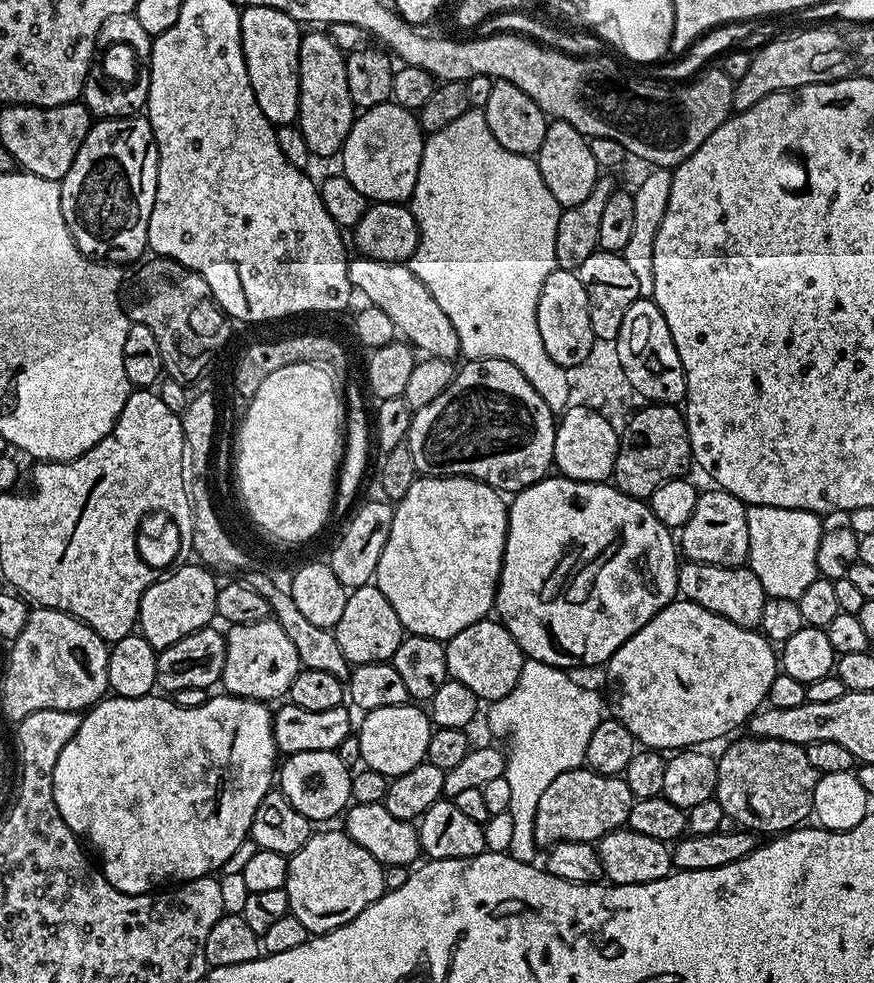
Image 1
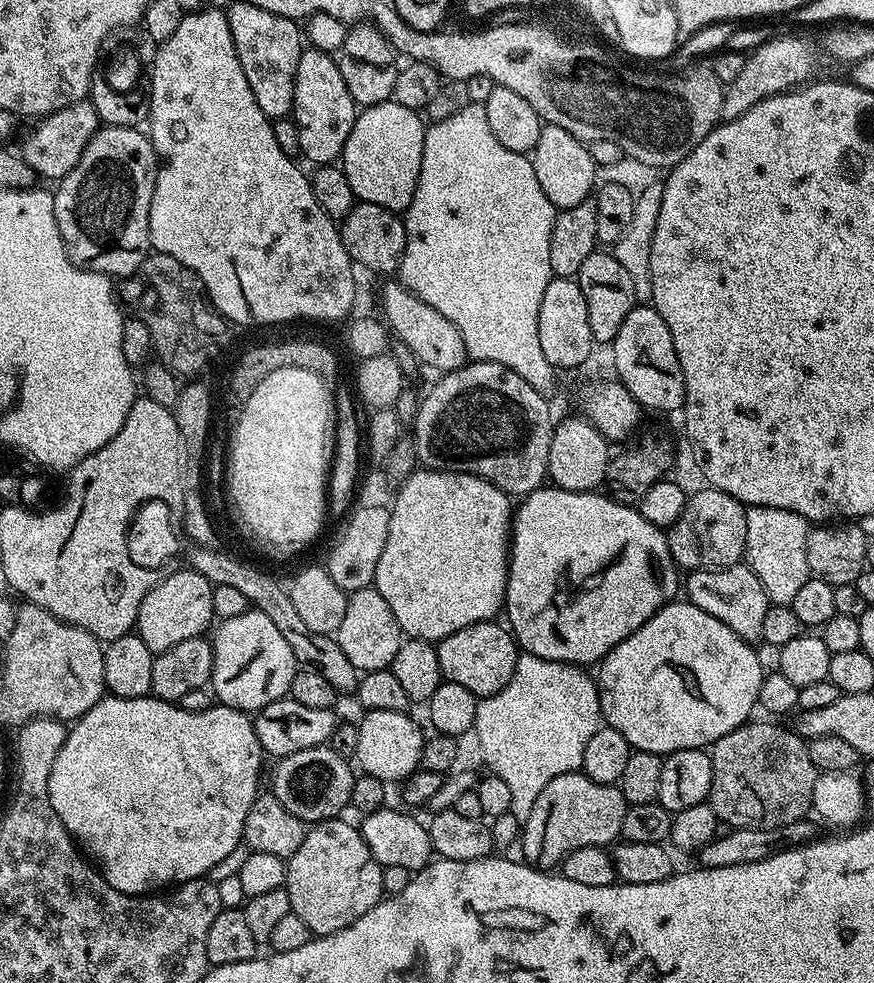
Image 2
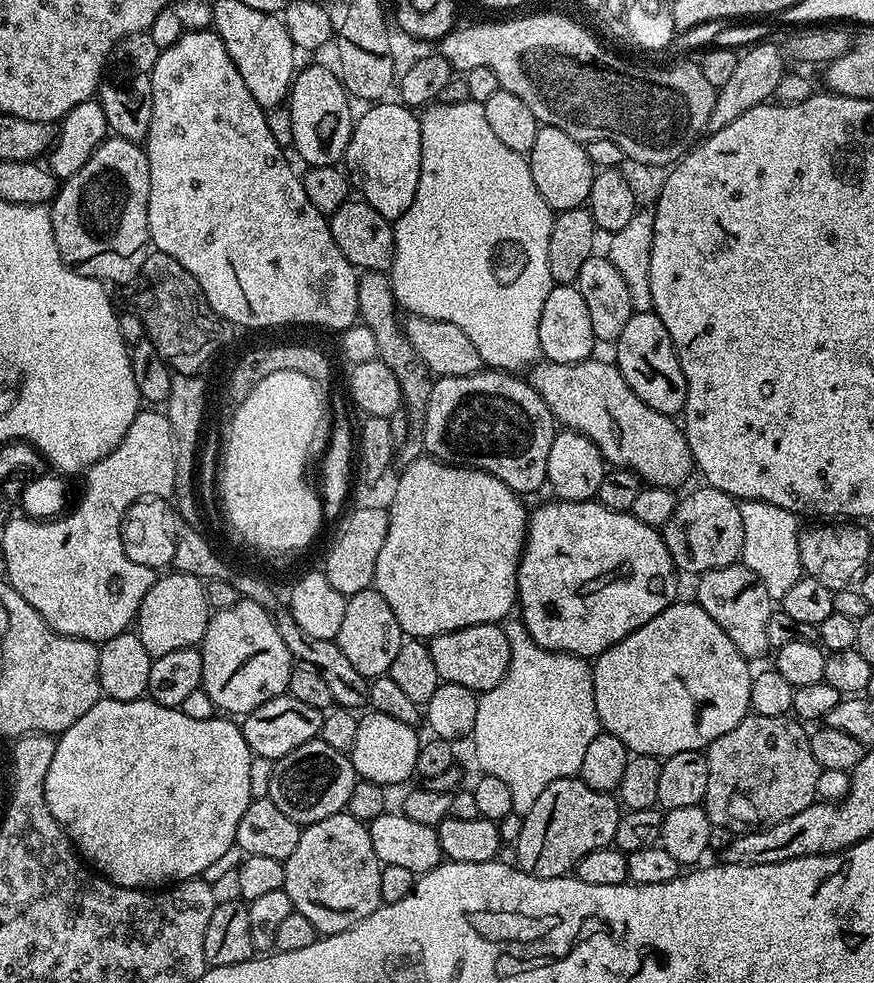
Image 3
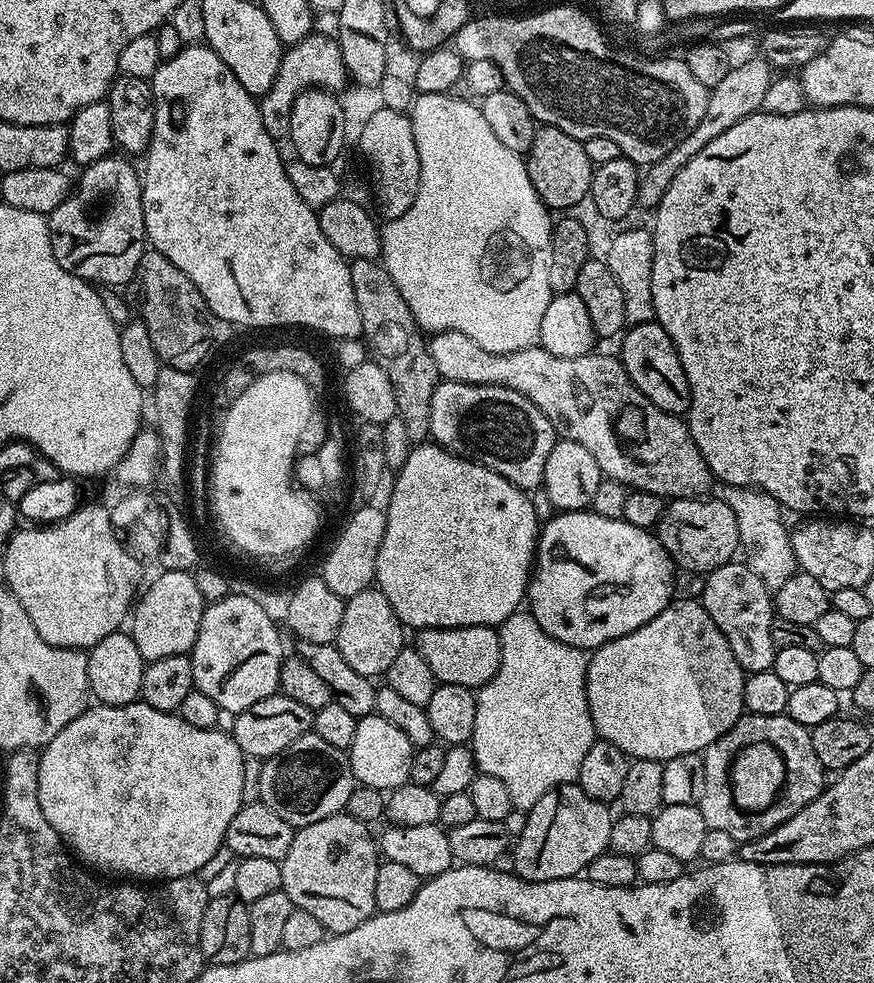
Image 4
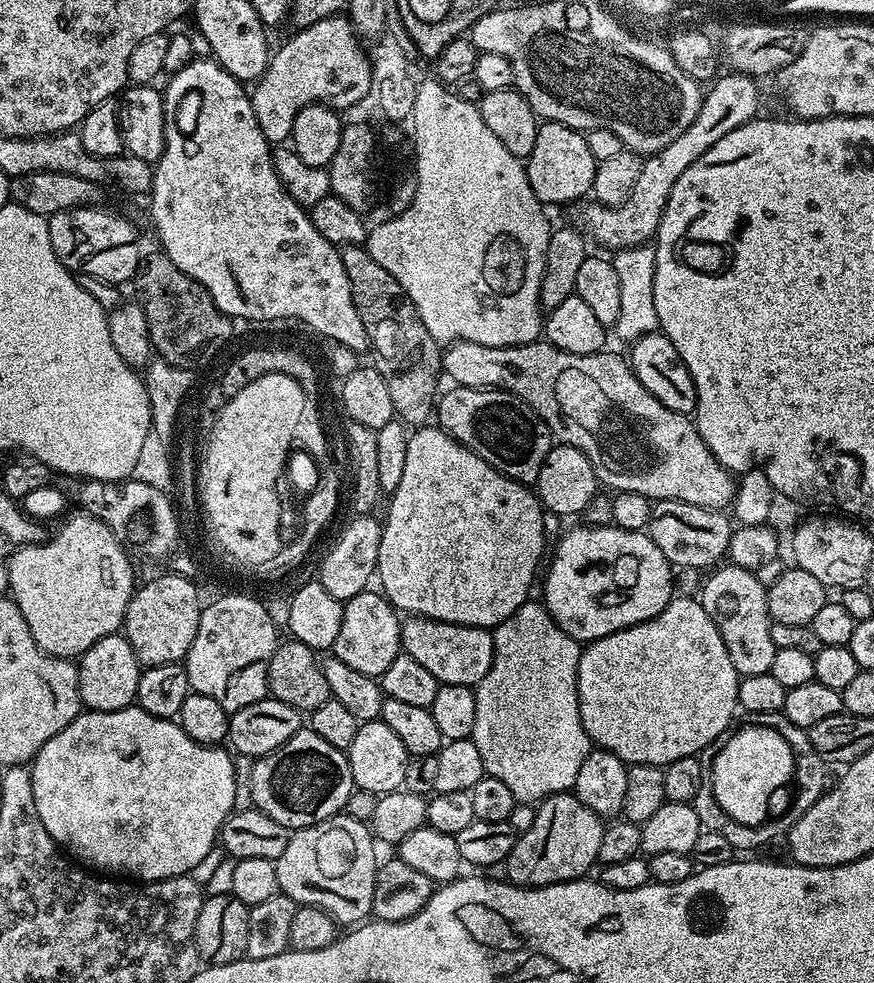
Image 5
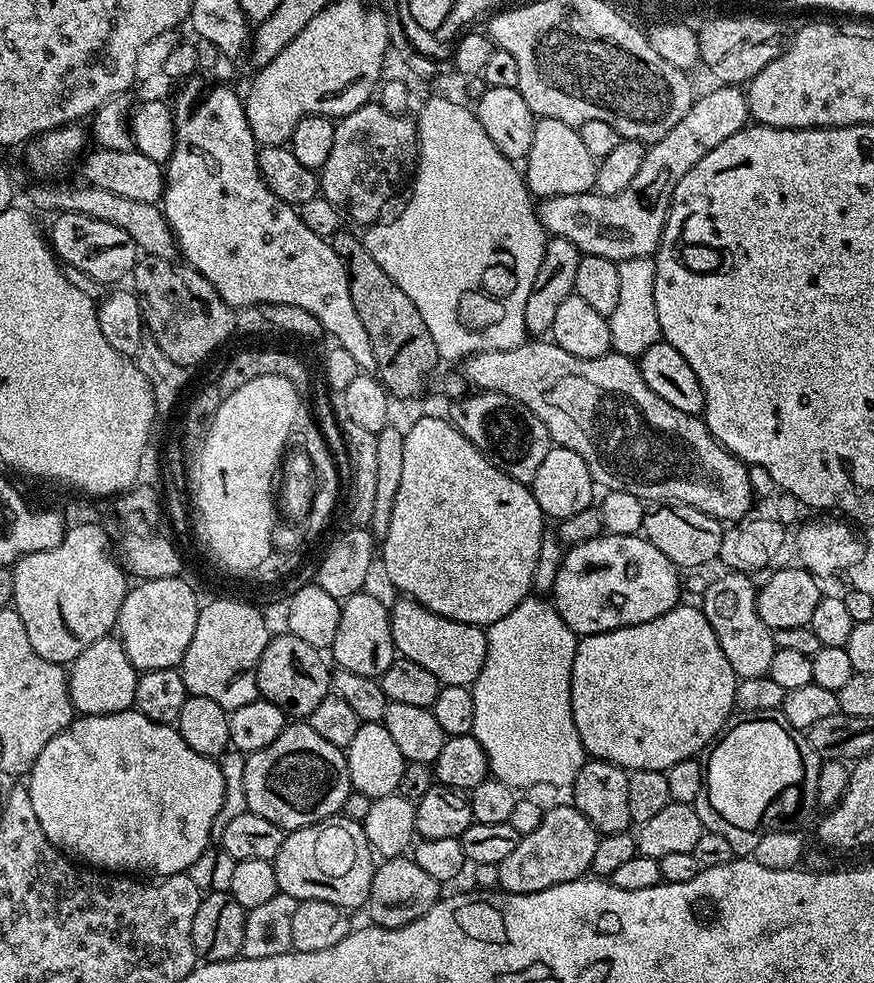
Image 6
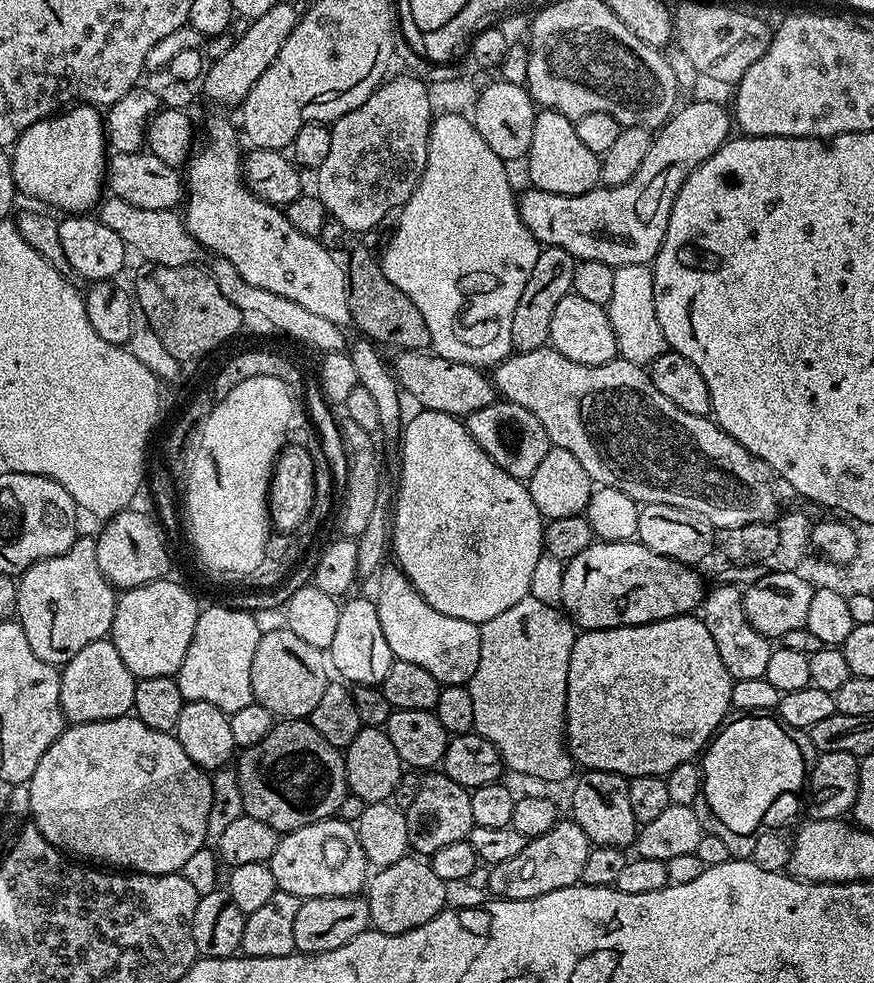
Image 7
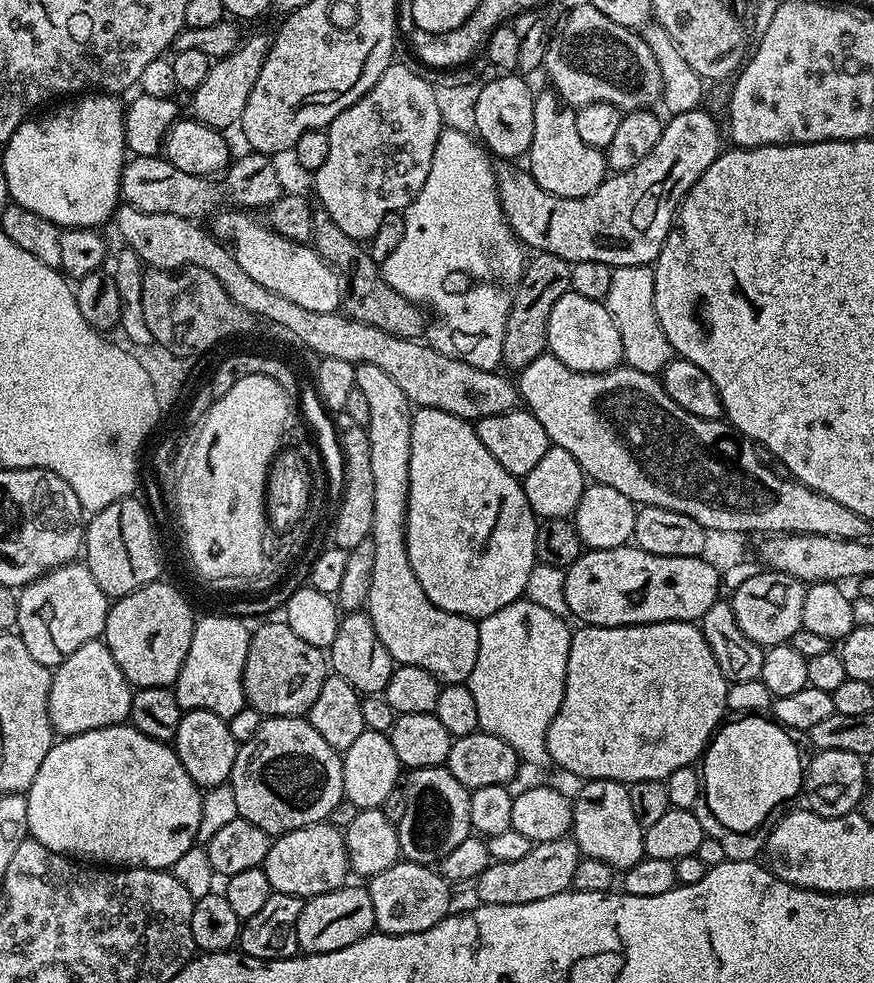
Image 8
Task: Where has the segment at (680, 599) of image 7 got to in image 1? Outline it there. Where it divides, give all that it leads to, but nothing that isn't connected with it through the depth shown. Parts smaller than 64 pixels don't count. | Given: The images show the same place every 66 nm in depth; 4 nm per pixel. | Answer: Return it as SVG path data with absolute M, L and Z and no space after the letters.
M549 474L538 481L534 486L524 488L511 497L508 504L508 533L506 534L506 546L502 558L502 570L500 581L496 587L496 603L494 605L495 615L506 630L518 642L518 646L524 651L529 660L546 662L555 668L570 669L572 667L594 667L596 665L607 665L608 659L650 618L657 616L660 611L673 600L677 599L678 589L676 587L676 573L678 571L678 544L673 533L658 518L654 518L651 506L622 490L618 490L611 482L578 482L567 480L559 474Z

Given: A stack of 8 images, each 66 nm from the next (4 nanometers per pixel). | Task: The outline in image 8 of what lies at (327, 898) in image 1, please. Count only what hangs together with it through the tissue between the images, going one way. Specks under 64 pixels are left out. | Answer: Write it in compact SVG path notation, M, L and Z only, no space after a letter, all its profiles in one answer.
M327 822L283 832L273 839L262 867L273 892L307 898L343 888L350 880L345 833Z

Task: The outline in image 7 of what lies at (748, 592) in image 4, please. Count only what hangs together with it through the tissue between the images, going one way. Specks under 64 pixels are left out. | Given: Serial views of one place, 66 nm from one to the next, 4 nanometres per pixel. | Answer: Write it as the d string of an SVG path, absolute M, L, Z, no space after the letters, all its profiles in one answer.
M732 584L709 587L698 605L698 615L706 630L710 630L710 638L714 638L714 646L718 646L718 654L733 680L764 678L774 644L769 637L750 626L750 618L746 618L744 593L739 587L736 589Z

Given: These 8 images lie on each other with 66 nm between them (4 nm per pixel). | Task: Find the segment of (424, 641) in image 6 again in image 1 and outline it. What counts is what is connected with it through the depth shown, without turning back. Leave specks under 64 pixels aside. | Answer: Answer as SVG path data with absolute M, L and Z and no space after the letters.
M485 618L474 622L474 626L466 626L466 630L458 630L458 634L444 644L444 649L449 677L474 690L481 702L506 698L506 694L514 690L526 659L510 630L506 630L496 618Z

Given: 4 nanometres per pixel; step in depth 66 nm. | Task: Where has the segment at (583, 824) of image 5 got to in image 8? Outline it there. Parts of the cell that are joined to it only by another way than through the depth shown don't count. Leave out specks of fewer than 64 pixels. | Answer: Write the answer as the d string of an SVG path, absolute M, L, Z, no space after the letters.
M571 838L533 844L532 849L523 858L518 858L518 862L489 864L488 869L475 881L475 899L478 898L480 904L514 906L562 894L572 888L574 869L578 867L581 858L580 847Z

